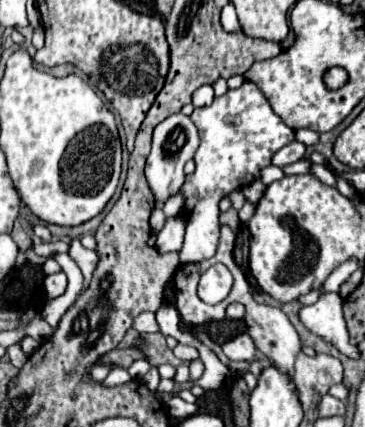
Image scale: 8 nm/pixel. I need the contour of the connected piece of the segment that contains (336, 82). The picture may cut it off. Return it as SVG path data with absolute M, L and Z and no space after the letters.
M332 67L332 69L328 69L328 73L324 73L324 85L332 91L344 87L346 81L348 81L348 73L344 73L344 69L340 69L340 67Z

